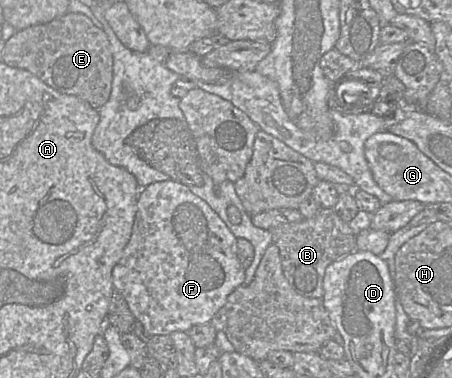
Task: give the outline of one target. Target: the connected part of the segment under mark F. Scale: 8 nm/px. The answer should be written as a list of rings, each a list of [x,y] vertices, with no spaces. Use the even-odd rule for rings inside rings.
[[[164,180],[141,188],[137,200],[137,212],[133,230],[128,244],[118,264],[112,270],[112,281],[115,290],[124,297],[134,318],[140,322],[147,336],[169,335],[173,332],[187,332],[196,325],[209,323],[214,315],[227,301],[227,297],[245,280],[244,269],[236,255],[237,238],[229,230],[218,214],[200,197],[191,192],[187,185],[174,180]]]

